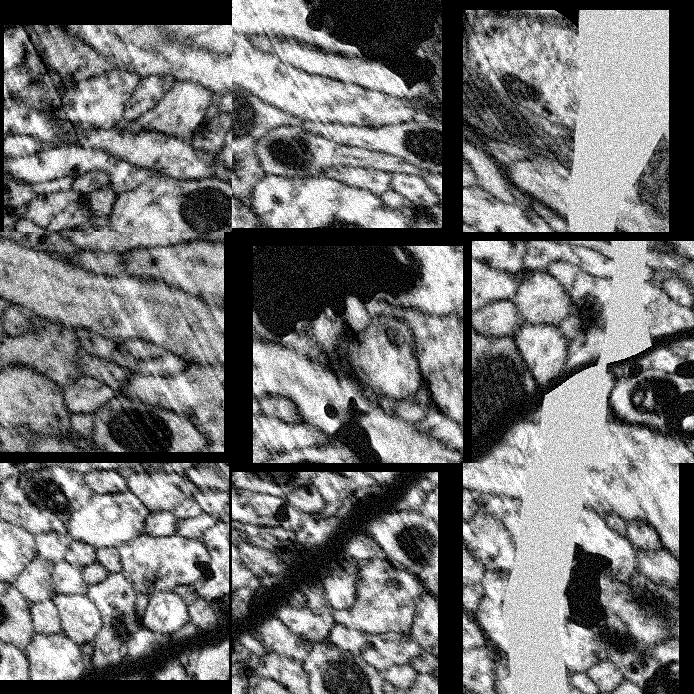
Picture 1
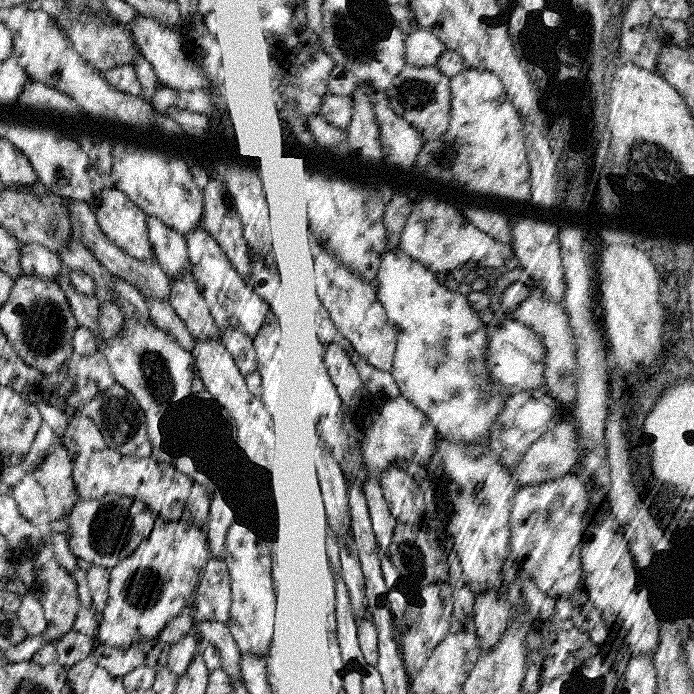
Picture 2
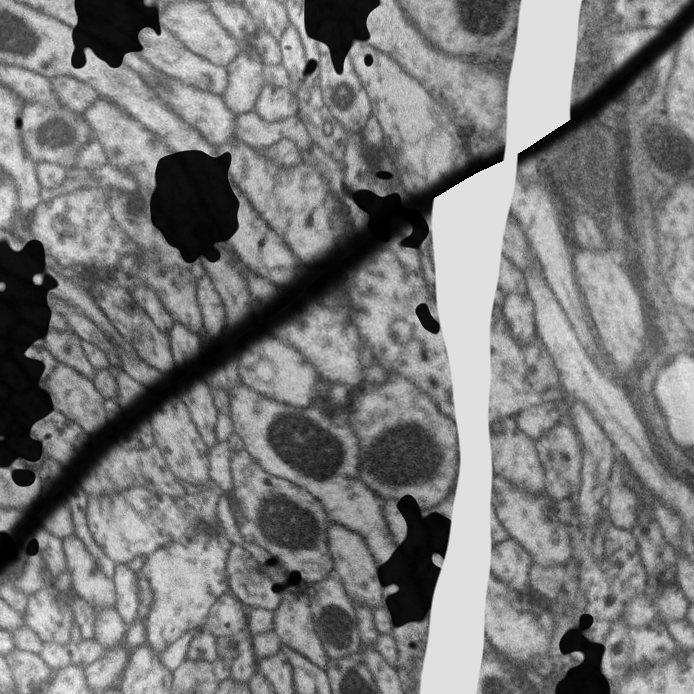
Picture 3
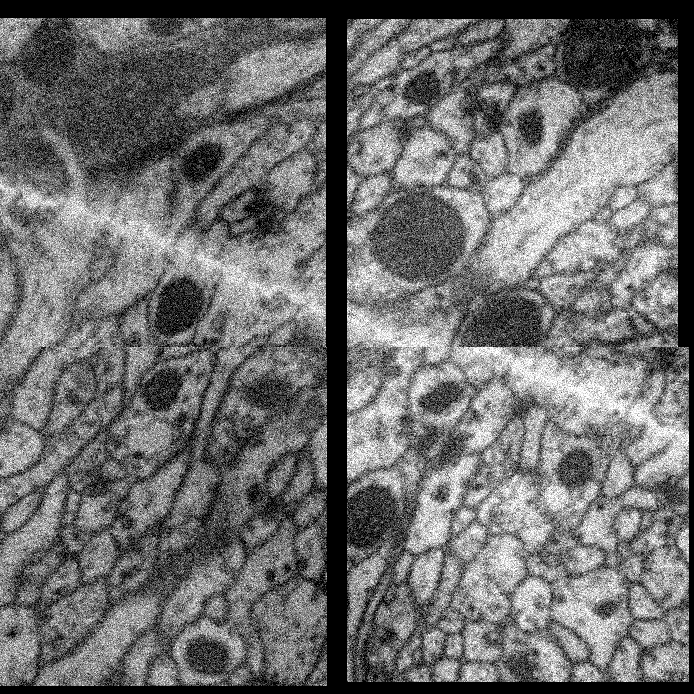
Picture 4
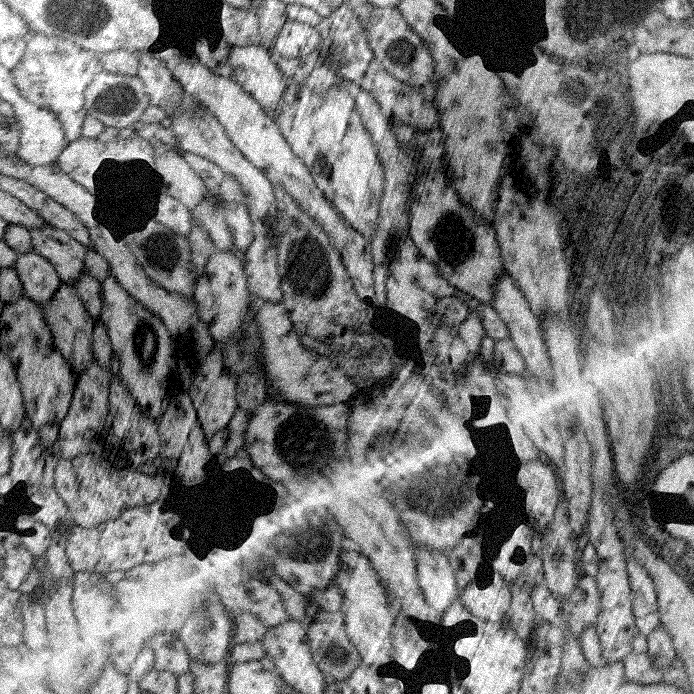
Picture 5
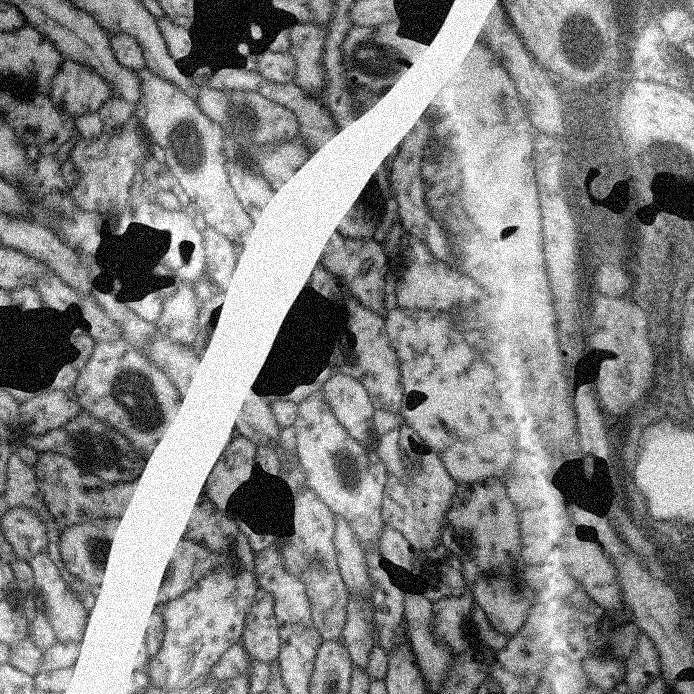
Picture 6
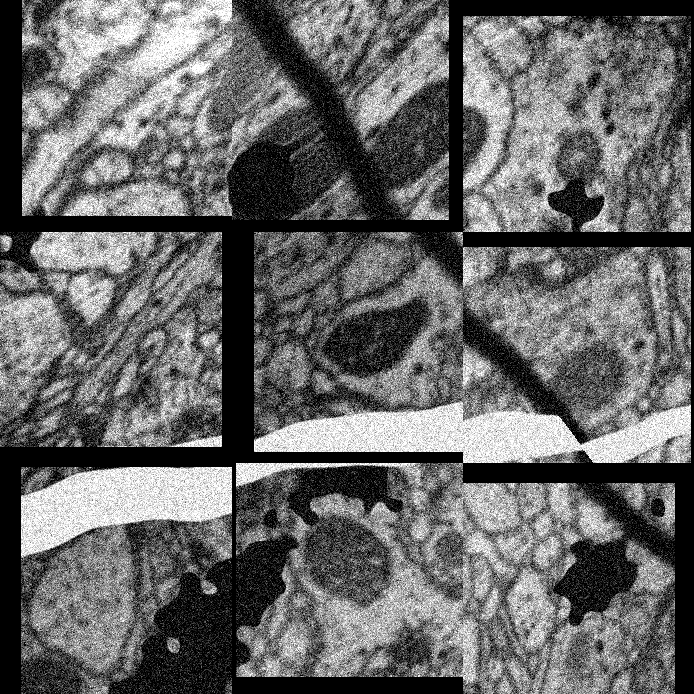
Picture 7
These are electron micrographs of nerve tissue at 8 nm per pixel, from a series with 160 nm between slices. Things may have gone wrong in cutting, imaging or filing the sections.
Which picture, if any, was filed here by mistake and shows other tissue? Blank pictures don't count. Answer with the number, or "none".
7

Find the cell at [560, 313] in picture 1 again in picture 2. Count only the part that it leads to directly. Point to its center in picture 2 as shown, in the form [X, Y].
[548, 518]

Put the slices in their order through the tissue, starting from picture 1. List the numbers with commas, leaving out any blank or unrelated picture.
1, 4, 5, 3, 6, 2

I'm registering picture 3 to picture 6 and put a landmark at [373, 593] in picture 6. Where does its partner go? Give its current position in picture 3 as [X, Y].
[361, 550]

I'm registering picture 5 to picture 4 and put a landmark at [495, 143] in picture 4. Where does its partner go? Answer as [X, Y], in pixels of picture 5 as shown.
[493, 601]

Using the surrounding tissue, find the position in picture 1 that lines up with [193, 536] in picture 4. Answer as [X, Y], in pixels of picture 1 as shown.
[57, 280]

